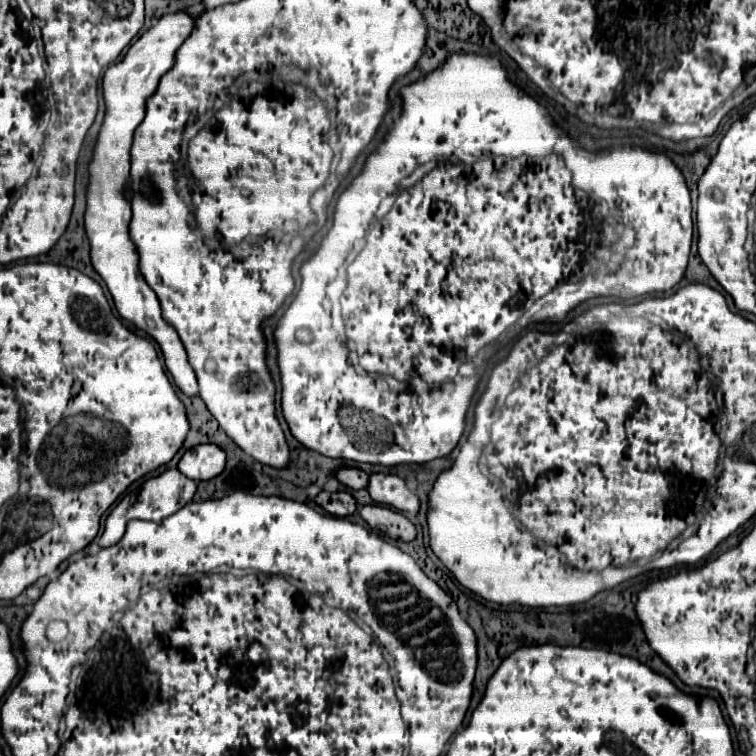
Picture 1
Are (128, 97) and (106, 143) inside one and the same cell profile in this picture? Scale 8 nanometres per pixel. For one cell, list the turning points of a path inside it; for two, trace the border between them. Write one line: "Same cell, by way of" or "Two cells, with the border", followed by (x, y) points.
Same cell, by way of (124, 122)

